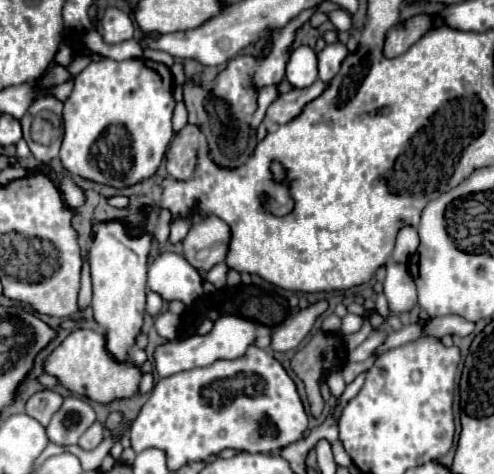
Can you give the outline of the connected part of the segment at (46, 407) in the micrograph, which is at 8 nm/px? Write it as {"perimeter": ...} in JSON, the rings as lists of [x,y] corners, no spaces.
{"perimeter":[[[41,390],[27,400],[27,414],[39,420],[43,426],[49,424],[51,416],[61,408],[63,396],[53,390]]]}

